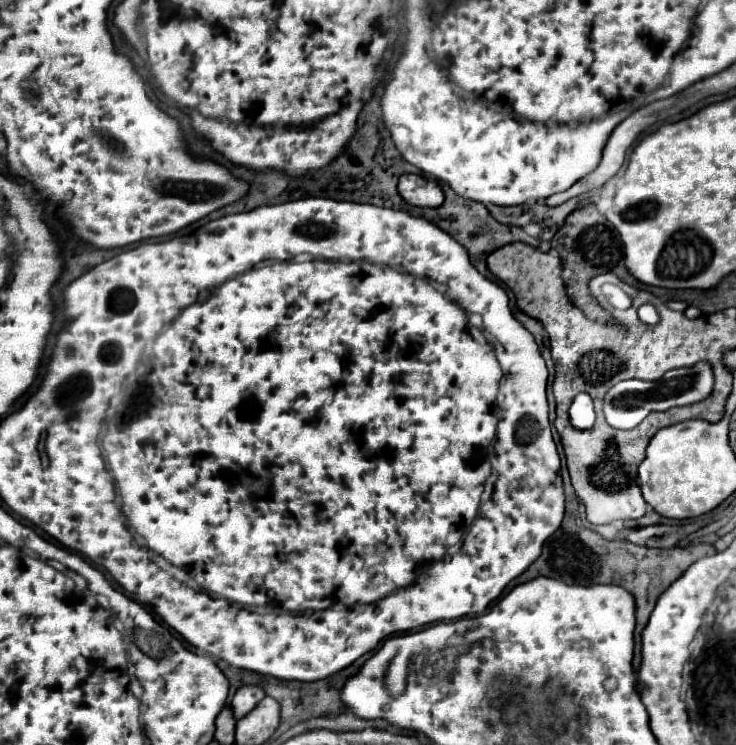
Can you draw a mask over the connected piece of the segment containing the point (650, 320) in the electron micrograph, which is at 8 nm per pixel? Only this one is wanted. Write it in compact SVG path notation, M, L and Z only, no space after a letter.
M644 304L638 309L640 320L649 325L656 325L659 322L659 315L651 304Z

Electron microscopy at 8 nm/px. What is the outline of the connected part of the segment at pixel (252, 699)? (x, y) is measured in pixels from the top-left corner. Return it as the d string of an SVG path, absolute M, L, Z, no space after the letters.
M244 685L236 691L234 699L232 699L232 709L236 711L236 719L244 717L248 711L252 711L264 697L264 689L258 687L258 685Z

